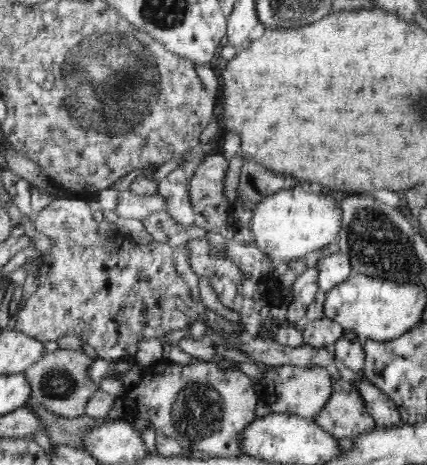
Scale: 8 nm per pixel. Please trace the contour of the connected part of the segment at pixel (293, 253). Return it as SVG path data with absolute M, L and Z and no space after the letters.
M298 184L265 196L252 211L249 225L255 236L254 244L271 262L293 263L308 252L316 252L338 241L342 214L336 200L332 196L314 194Z

